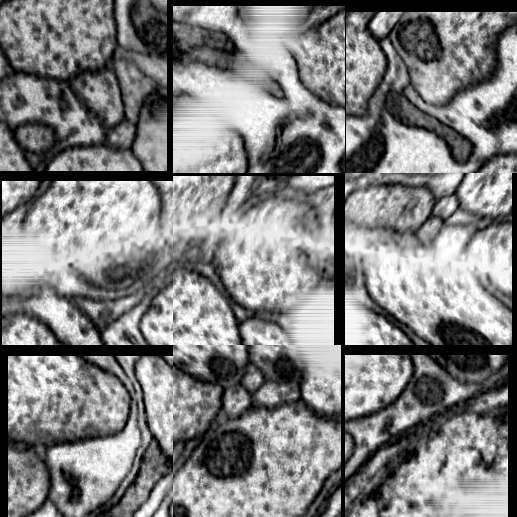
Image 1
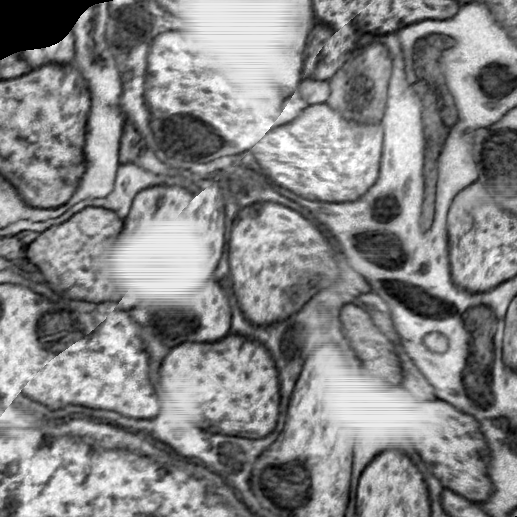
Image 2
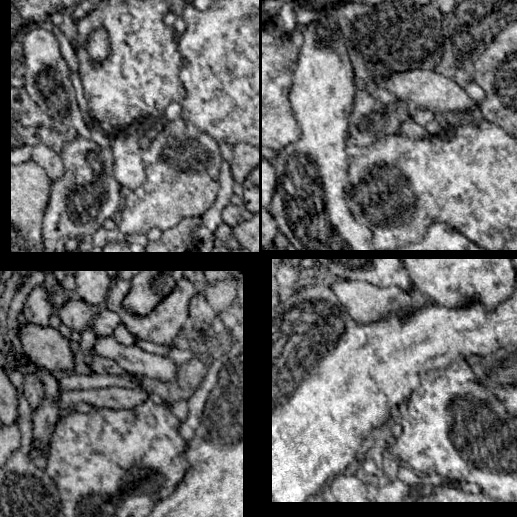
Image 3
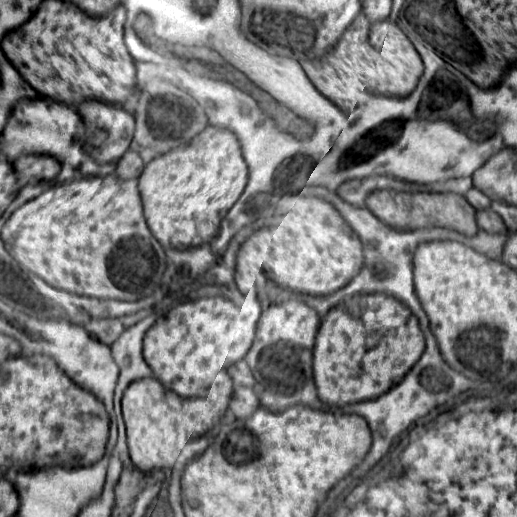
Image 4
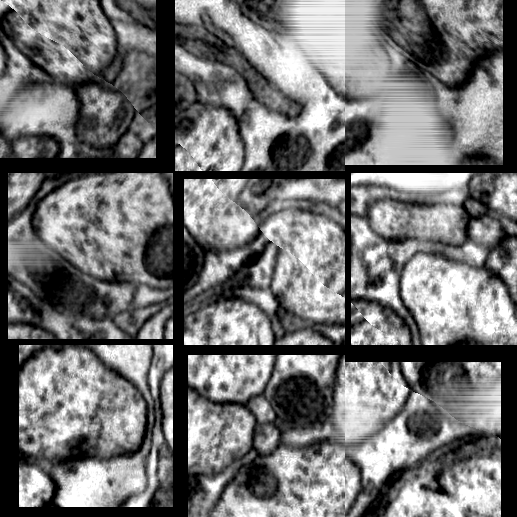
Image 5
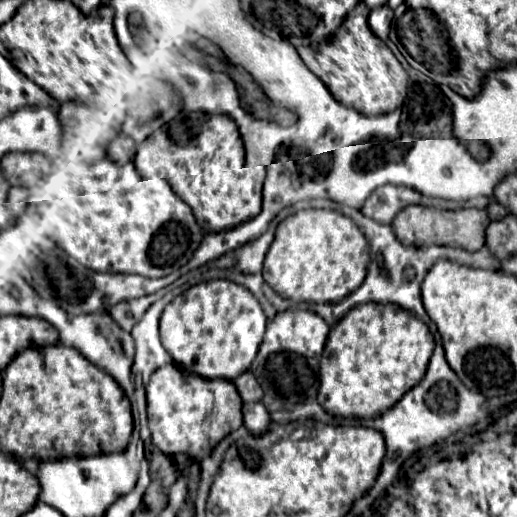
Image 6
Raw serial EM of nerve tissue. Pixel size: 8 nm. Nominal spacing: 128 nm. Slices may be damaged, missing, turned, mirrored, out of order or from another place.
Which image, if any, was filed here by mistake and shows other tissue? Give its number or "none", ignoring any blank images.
3

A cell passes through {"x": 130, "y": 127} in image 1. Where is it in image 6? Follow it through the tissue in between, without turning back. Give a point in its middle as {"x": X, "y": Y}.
{"x": 124, "y": 150}

